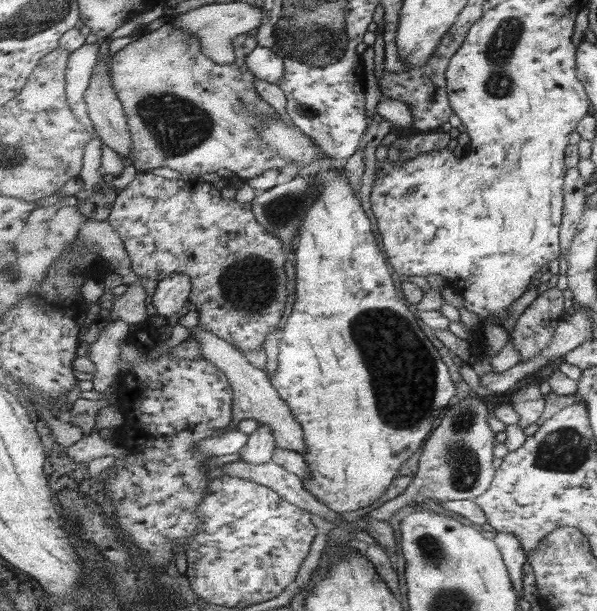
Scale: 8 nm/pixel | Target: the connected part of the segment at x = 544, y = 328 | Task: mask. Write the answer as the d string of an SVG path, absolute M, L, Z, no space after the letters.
M559 287L539 294L514 323L510 333L521 362L541 356L555 338L558 323L564 321L565 295Z

